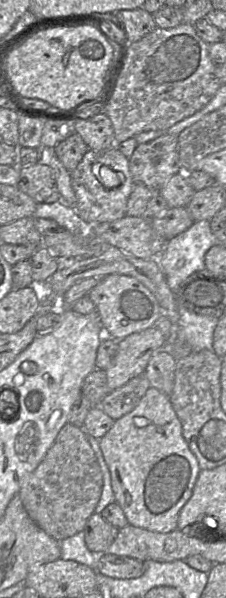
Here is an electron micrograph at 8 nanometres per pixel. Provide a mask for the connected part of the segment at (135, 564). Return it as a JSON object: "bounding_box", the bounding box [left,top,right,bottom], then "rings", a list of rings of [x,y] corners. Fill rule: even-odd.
{"bounding_box":[96,553,146,578],"rings":[[[110,553],[97,555],[96,571],[107,577],[136,578],[141,576],[145,570],[146,563],[138,559]]]}

